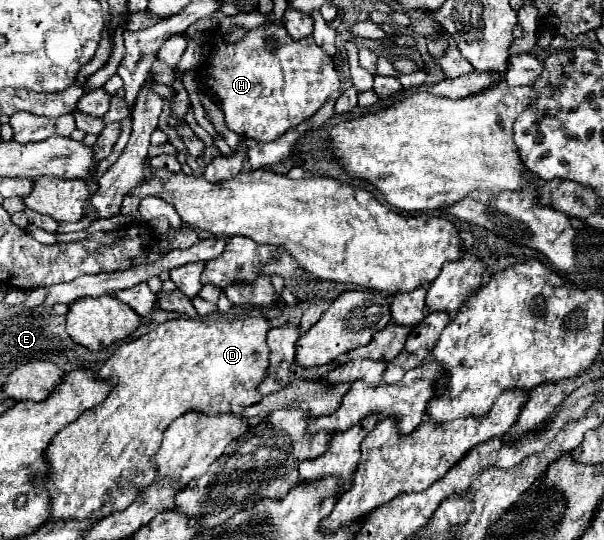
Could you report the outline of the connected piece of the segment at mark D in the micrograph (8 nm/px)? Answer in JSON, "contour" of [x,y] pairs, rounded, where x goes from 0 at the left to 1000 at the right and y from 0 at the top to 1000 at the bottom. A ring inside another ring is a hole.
{"contour":[[[416,570],[409,581],[396,585],[396,589],[376,589],[376,585],[359,585],[359,589],[346,589],[346,593],[323,593],[323,589],[290,589],[290,593],[276,593],[270,600],[263,600],[260,607],[253,607],[247,619],[207,633],[200,637],[187,659],[171,674],[171,681],[164,685],[164,696],[194,696],[197,711],[187,719],[187,726],[174,737],[174,744],[167,744],[164,752],[141,759],[121,785],[108,789],[101,800],[91,804],[84,826],[78,830],[78,848],[84,856],[84,870],[78,878],[78,904],[81,904],[81,919],[88,930],[88,944],[84,944],[84,963],[167,963],[174,956],[180,956],[184,948],[194,944],[207,944],[253,889],[257,889],[257,863],[250,863],[250,841],[257,841],[257,833],[263,833],[263,819],[270,815],[270,796],[276,796],[276,789],[303,770],[313,759],[329,759],[329,763],[382,763],[382,767],[399,767],[409,752],[425,748],[435,733],[425,726],[425,715],[439,704],[442,681],[445,681],[445,641],[442,641],[442,615],[449,611],[442,581],[435,570]]]}

